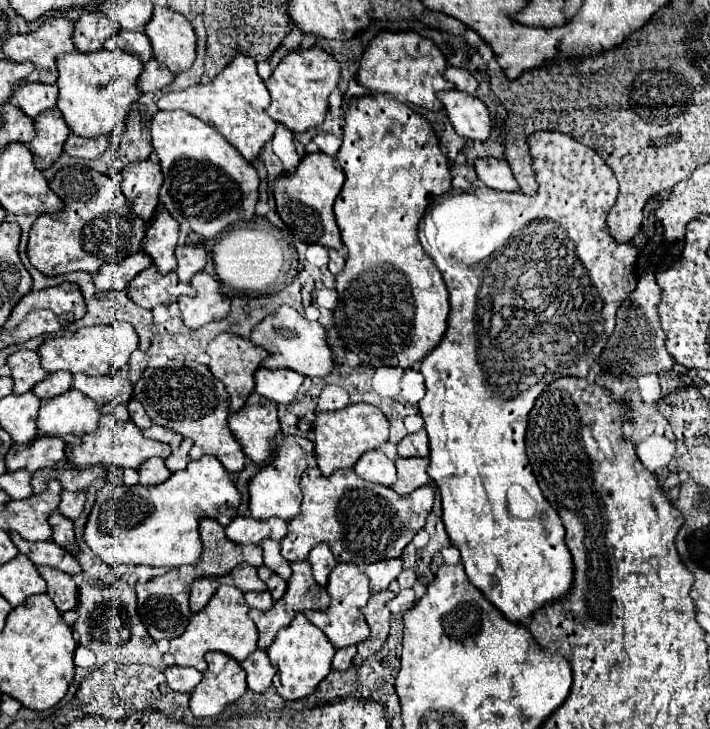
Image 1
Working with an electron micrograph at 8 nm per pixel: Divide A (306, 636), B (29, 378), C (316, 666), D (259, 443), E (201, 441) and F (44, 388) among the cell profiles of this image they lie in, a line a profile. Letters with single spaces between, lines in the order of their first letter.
A C
B
D
E
F

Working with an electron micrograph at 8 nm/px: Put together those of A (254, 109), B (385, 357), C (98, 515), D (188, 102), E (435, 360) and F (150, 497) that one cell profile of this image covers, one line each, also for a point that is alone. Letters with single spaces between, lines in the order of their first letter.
A D
B
C F
E

